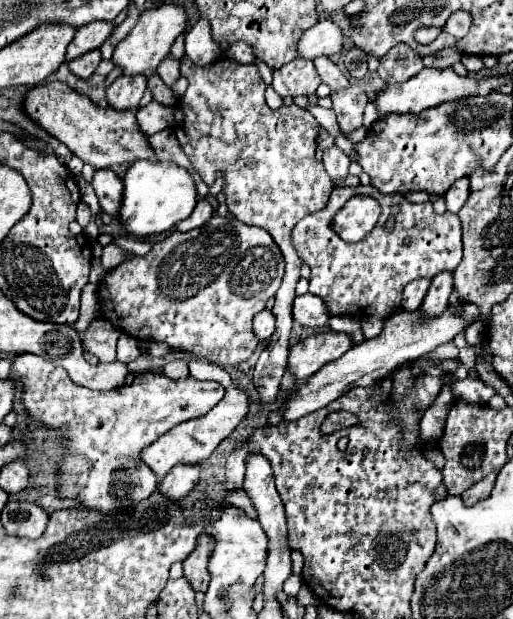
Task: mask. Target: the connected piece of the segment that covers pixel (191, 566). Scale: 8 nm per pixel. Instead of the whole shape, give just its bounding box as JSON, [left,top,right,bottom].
[184,534,212,590]

